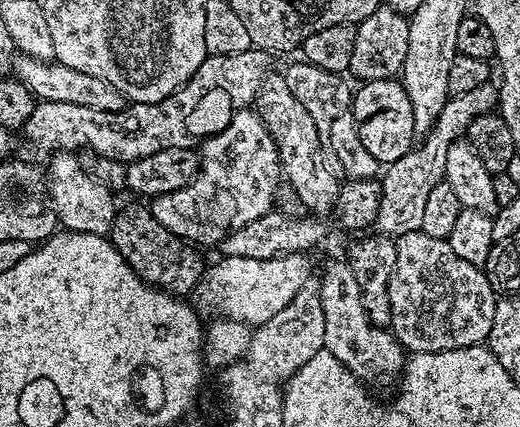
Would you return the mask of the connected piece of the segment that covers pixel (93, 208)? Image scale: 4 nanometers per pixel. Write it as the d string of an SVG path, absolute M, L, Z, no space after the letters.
M57 153L54 156L49 163L49 171L47 167L47 198L57 214L58 224L67 231L108 236L112 229L113 218L119 210L118 204L113 204L114 192L96 179L91 172L86 171L84 162L76 154Z

